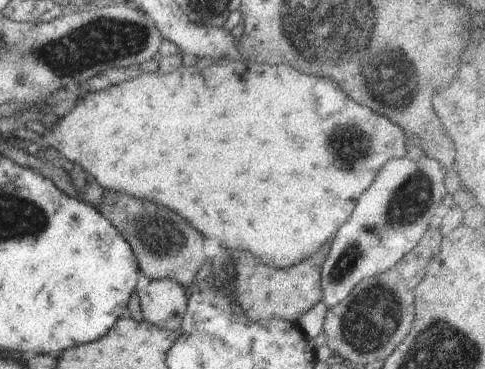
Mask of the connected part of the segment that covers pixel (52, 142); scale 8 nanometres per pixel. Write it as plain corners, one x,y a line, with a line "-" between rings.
233,59
212,64
208,70
200,70
194,65
194,68
178,68
172,74
142,74
136,80
122,82
101,91
91,91
84,98
77,100
66,116
62,116
57,123
44,130
41,134
43,142
39,144
41,154
47,150
56,150
60,152
62,158
66,158
68,162
80,166
86,174
90,174
102,188
128,194
132,198
136,196
164,204
174,212
180,212
180,216
184,216
206,238
214,236
222,244
234,250
236,248
250,250
262,262
275,269
286,268
306,260
306,256
316,254
324,242
334,238
338,228
350,218
358,196
370,188
370,184
374,182
388,160
404,158
411,143
408,134
404,134
404,130
398,124
390,122
382,114
370,112
370,108
360,106
358,102
348,98
332,80
306,76
291,66
266,66
266,63

